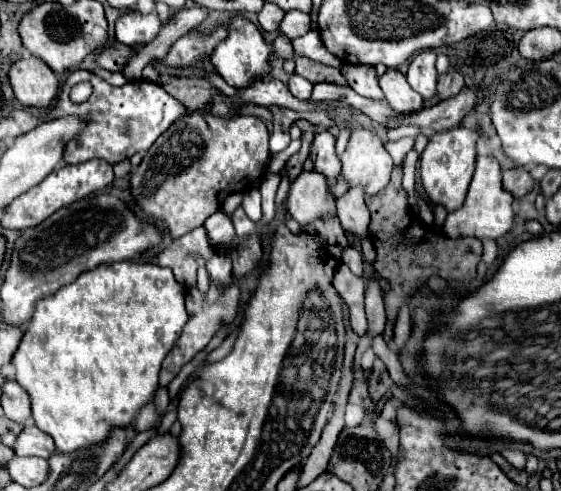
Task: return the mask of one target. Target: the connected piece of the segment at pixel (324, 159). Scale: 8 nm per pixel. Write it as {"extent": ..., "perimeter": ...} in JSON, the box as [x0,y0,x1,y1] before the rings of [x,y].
{"extent":[310,131,340,189],"perimeter":[[[322,131],[314,137],[314,145],[310,153],[316,171],[328,179],[330,189],[336,185],[336,179],[340,175],[340,159],[336,157],[334,145],[336,145],[334,135],[330,131]]]}

